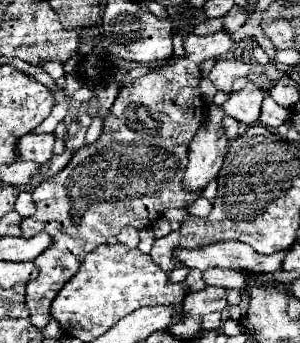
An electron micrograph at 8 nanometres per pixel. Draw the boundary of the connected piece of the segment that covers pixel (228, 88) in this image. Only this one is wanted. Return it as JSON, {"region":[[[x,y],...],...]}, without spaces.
{"region":[[[220,59],[210,71],[210,81],[218,91],[232,93],[232,81],[238,79],[240,73],[250,73],[250,65],[236,59]]]}

